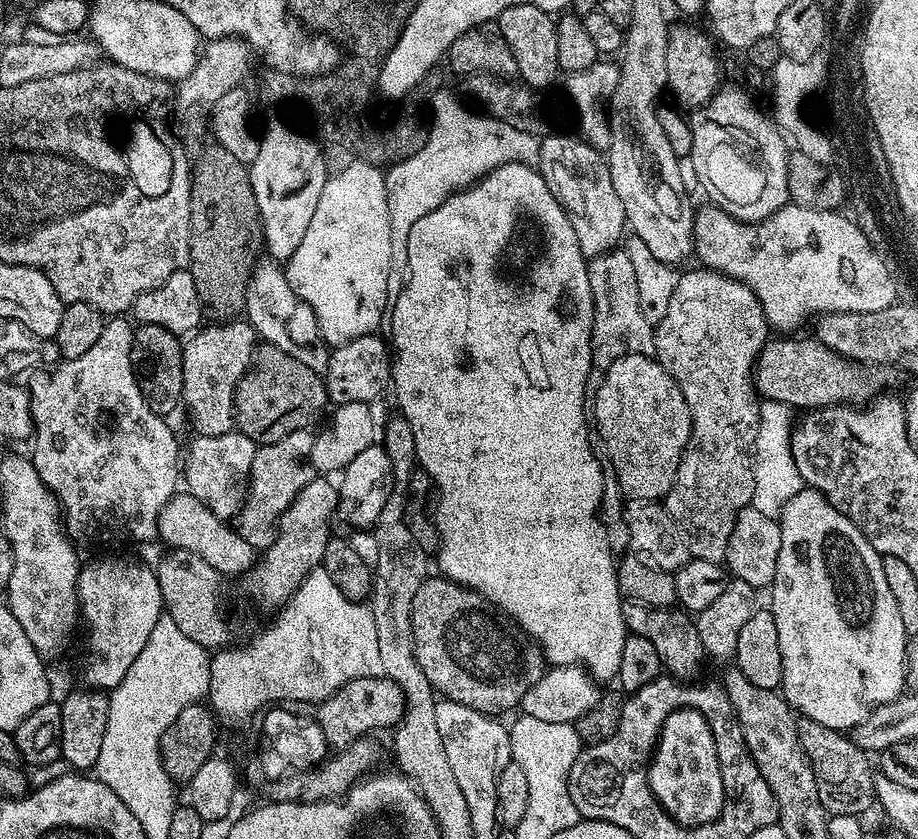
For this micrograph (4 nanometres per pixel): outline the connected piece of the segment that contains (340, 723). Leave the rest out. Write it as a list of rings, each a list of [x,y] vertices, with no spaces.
[[[385,675],[363,676],[346,682],[341,688],[332,693],[336,700],[328,696],[319,701],[319,705],[328,708],[328,728],[321,728],[322,734],[328,732],[325,742],[329,749],[339,750],[369,735],[371,728],[384,728],[387,724],[396,726],[405,714],[406,699],[396,682]]]

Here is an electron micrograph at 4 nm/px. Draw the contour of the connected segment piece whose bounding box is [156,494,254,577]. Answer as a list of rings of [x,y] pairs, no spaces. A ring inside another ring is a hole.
[[[191,494],[172,496],[156,519],[159,539],[164,539],[169,549],[190,550],[198,554],[198,558],[206,558],[206,562],[210,562],[210,566],[225,577],[247,573],[254,563],[253,545],[246,543],[235,527],[228,527],[232,526],[217,518],[198,497]]]

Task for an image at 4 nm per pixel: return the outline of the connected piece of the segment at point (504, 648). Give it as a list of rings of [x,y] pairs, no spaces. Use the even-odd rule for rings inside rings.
[[[436,574],[425,579],[413,600],[413,654],[422,674],[441,697],[470,706],[479,712],[500,714],[523,705],[526,690],[538,682],[546,671],[544,653],[539,644],[525,637],[520,628],[498,608],[489,607],[483,596],[463,588],[453,580]]]

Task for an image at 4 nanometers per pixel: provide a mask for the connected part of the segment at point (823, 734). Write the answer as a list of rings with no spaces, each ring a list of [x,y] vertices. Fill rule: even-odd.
[[[800,716],[797,719],[796,729],[804,756],[814,770],[814,778],[818,782],[818,798],[822,798],[822,806],[829,814],[859,817],[860,812],[876,804],[873,761],[872,764],[868,761],[871,760],[869,753],[859,748],[851,735],[830,726],[822,726],[822,722],[814,722],[808,716]]]

